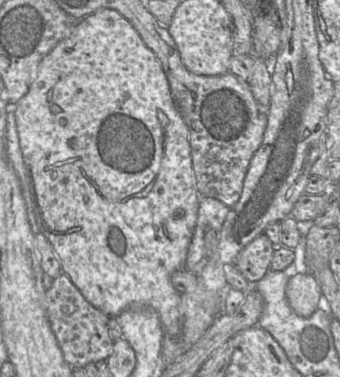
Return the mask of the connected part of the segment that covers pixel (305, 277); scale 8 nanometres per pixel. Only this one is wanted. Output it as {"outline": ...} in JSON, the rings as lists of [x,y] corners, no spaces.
{"outline":[[[308,270],[291,277],[286,285],[286,297],[292,310],[302,317],[311,316],[318,308],[322,290]]]}

